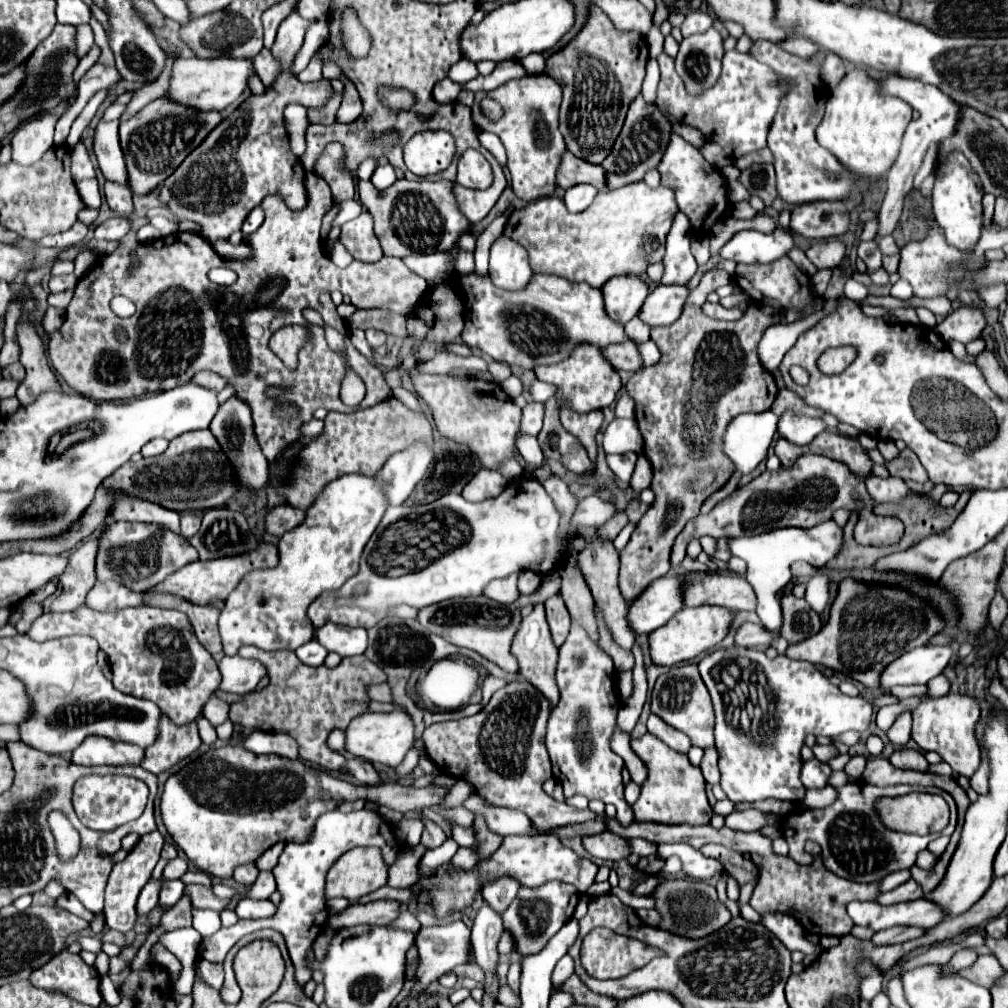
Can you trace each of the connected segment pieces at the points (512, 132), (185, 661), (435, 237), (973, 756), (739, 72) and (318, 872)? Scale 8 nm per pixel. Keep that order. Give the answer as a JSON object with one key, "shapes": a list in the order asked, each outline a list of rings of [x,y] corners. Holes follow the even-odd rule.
{"shapes":[[[[532,74],[520,80],[508,80],[506,84],[502,84],[492,92],[476,92],[476,100],[472,106],[474,124],[480,130],[494,132],[500,136],[508,154],[508,170],[512,174],[514,194],[524,202],[534,202],[538,198],[552,196],[556,190],[558,160],[566,150],[562,134],[558,132],[560,100],[562,100],[560,84],[554,78],[542,74]],[[486,96],[500,102],[504,110],[504,116],[496,122],[486,118],[480,108],[480,102]]],[[[82,606],[66,614],[44,612],[32,622],[26,634],[36,642],[46,642],[52,640],[52,636],[68,634],[94,636],[108,656],[114,674],[114,688],[136,698],[152,700],[174,726],[186,726],[198,720],[202,706],[214,694],[214,690],[218,690],[222,678],[214,658],[202,648],[202,644],[198,644],[190,620],[178,610],[138,606],[98,612]]],[[[406,178],[394,182],[390,188],[386,190],[378,190],[372,182],[358,182],[358,190],[360,190],[360,202],[362,206],[366,206],[366,210],[372,214],[374,218],[374,232],[382,244],[384,256],[396,256],[396,258],[404,258],[408,254],[434,254],[434,252],[448,252],[448,248],[452,250],[454,244],[458,242],[460,236],[468,234],[472,230],[472,222],[466,220],[466,216],[462,214],[458,200],[454,196],[454,184],[446,182],[446,180],[438,180],[438,182],[430,182],[430,180],[416,180],[410,182]]],[[[926,685],[894,686],[890,690],[896,698],[904,700],[909,697],[919,697],[922,702],[912,710],[912,740],[922,750],[938,752],[956,774],[970,778],[978,766],[980,766],[980,746],[976,738],[976,724],[980,720],[980,706],[974,698],[960,696],[960,694],[948,694],[939,698],[927,696]]],[[[730,50],[722,60],[722,74],[718,82],[702,94],[688,94],[682,78],[676,74],[674,60],[668,54],[658,56],[660,64],[660,84],[658,84],[658,108],[666,110],[674,122],[688,124],[702,132],[706,142],[718,144],[728,158],[736,160],[744,154],[766,148],[766,136],[774,114],[778,110],[778,102],[786,96],[790,82],[778,76],[770,66],[754,60],[752,54],[742,54],[738,50]]],[[[354,810],[354,812],[324,812],[318,820],[316,820],[316,830],[310,834],[308,840],[304,842],[286,842],[284,852],[280,854],[278,864],[274,866],[272,874],[276,878],[276,886],[278,892],[282,896],[278,910],[272,918],[264,918],[264,920],[238,920],[234,926],[230,928],[220,928],[216,934],[202,938],[200,944],[200,956],[208,962],[224,962],[228,950],[244,936],[250,934],[254,930],[262,930],[262,928],[272,928],[278,930],[280,934],[284,934],[292,964],[294,964],[294,976],[298,986],[306,986],[306,982],[312,978],[312,972],[304,966],[304,954],[306,948],[310,948],[310,944],[314,942],[314,938],[326,928],[326,918],[328,918],[328,910],[324,906],[322,900],[322,892],[324,892],[324,876],[328,872],[328,868],[332,866],[332,862],[342,856],[346,850],[354,848],[354,846],[376,846],[382,852],[382,858],[386,862],[386,866],[392,866],[398,856],[400,856],[400,842],[394,834],[394,826],[388,824],[378,812],[374,810]]]]}

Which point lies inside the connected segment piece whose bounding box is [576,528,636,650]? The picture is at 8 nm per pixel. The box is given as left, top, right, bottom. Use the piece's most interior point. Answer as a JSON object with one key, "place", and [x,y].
{"place":[598,564]}

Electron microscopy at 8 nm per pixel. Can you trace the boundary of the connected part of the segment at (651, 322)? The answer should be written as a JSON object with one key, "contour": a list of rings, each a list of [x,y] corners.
{"contour":[[[658,284],[650,292],[650,296],[648,296],[648,300],[642,306],[642,312],[638,316],[648,326],[672,324],[680,318],[688,294],[690,294],[690,290],[686,286],[680,286],[680,284],[662,286],[662,284]]]}

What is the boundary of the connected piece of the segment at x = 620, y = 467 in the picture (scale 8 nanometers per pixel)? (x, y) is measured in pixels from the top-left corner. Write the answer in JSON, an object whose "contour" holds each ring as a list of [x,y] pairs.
{"contour":[[[626,452],[620,456],[606,456],[608,468],[624,482],[630,480],[632,472],[634,472],[634,464],[636,464],[636,454],[634,452]]]}

